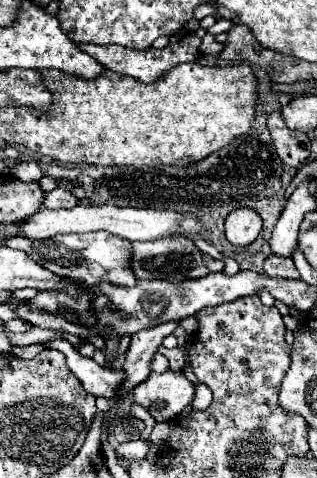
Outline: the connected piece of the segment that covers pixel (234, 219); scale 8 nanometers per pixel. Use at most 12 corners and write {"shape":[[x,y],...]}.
{"shape":[[232,210],[226,238],[248,246],[262,230],[254,210]]}

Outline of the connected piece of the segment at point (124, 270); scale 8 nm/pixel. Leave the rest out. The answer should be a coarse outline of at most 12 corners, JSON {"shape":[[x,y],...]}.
{"shape":[[114,234],[34,240],[40,266],[88,288],[136,286],[132,242]]}

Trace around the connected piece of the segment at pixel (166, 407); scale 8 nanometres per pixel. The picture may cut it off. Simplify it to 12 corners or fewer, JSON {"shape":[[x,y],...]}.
{"shape":[[152,372],[134,402],[174,420],[194,400],[182,372]]}

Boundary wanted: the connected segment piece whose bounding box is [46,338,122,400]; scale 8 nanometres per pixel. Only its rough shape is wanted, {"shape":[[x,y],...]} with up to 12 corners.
{"shape":[[68,340],[46,346],[66,356],[70,372],[92,396],[112,400],[120,370],[98,366]]}

